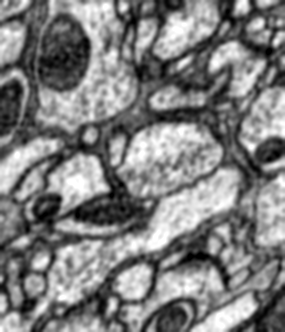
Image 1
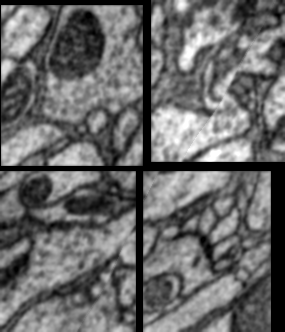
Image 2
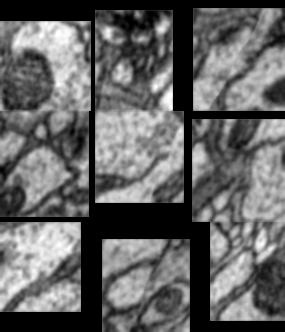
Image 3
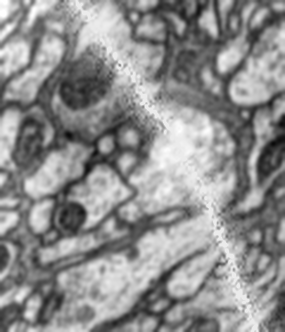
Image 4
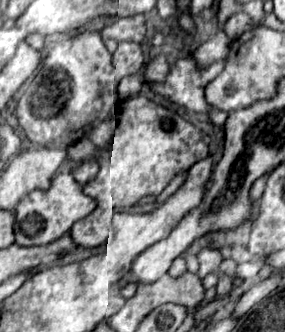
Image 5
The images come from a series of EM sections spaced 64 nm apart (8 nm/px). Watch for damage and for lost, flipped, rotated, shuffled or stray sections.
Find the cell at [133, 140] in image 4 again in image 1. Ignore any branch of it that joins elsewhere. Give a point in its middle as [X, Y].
[90, 136]

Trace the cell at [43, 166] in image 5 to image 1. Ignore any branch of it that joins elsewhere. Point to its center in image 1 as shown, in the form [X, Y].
[1, 180]

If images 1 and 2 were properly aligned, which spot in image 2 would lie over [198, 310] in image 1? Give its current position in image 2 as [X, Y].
[187, 281]

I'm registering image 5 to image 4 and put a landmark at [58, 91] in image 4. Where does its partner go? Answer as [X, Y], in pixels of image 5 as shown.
[27, 98]

